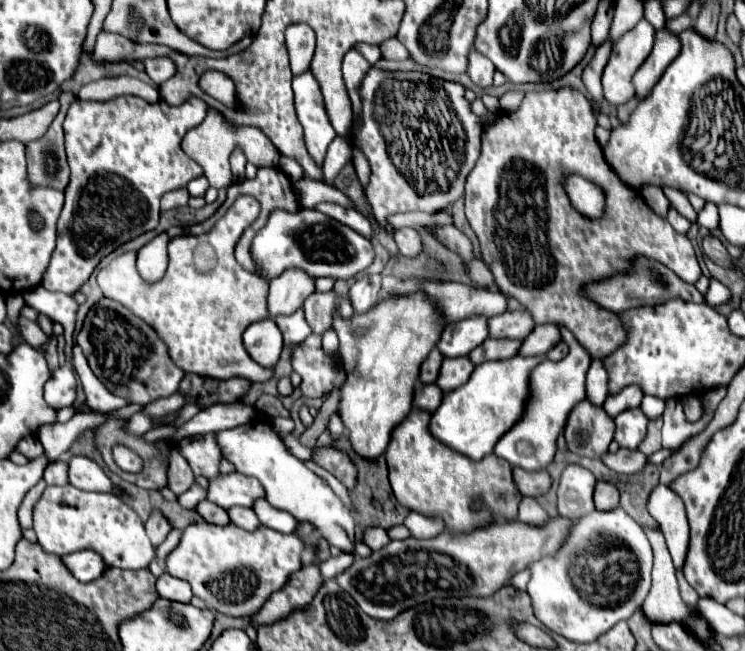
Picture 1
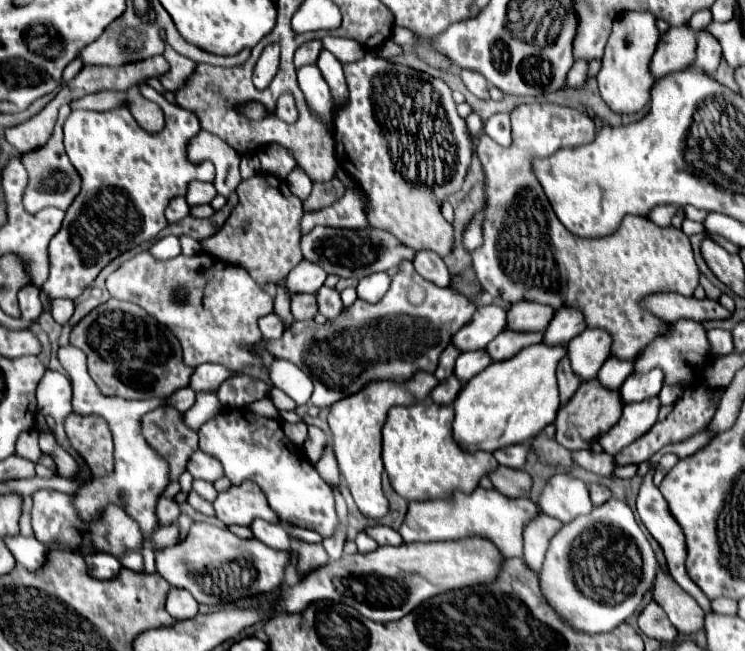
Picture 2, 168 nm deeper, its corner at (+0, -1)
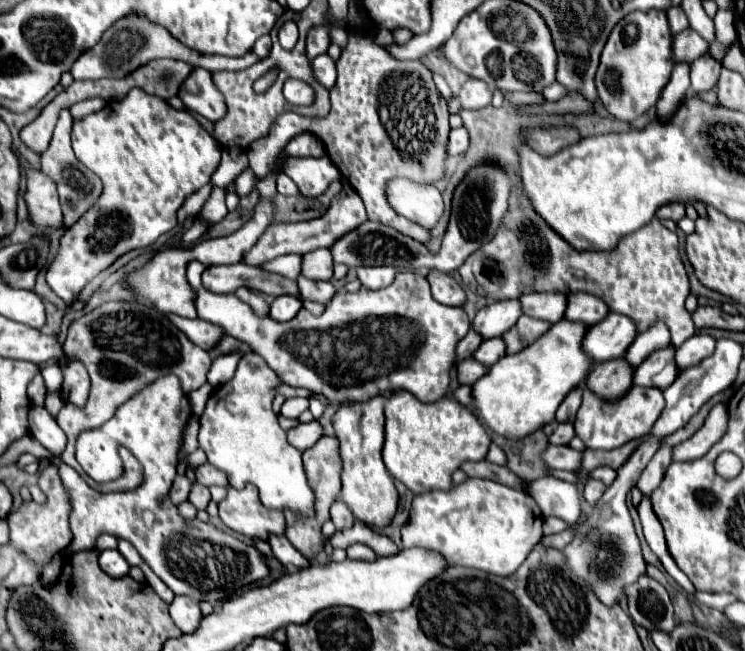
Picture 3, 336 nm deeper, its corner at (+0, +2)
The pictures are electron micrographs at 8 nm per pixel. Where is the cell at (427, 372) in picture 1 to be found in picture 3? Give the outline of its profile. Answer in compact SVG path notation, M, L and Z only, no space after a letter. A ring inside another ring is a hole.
M469 330L469 334L457 344L457 362L473 356L473 352L479 348L481 342L483 342L481 334L477 334L475 330Z

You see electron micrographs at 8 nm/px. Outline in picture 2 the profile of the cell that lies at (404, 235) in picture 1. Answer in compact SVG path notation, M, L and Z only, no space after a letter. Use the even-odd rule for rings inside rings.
M429 249L417 251L415 257L413 257L413 267L415 267L415 271L417 271L421 277L433 281L435 285L449 287L451 273L447 271L443 259L441 259L437 253L433 253L433 251L429 251Z

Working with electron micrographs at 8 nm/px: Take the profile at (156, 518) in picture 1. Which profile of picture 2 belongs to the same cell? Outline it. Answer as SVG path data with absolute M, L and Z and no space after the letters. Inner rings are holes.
M161 497L157 501L157 519L159 519L159 525L173 525L179 517L179 507L175 503L175 499L165 499Z

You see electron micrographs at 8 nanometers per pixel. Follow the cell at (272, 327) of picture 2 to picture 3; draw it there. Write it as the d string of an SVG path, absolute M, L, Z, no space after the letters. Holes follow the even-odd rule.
M279 296L273 300L271 304L271 312L269 316L273 320L279 320L279 322L285 322L285 320L291 320L297 316L297 312L301 310L303 302L299 298L291 298L291 296Z

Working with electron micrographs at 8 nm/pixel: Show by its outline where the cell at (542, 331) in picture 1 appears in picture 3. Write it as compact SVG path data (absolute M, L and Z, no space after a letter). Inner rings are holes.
M569 294L569 304L565 318L585 322L589 326L601 322L609 314L609 306L601 302L601 298L593 298L591 294Z

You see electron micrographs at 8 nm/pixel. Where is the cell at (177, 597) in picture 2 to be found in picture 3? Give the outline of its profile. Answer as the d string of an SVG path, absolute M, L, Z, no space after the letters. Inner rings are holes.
M175 596L173 604L169 606L169 612L183 634L193 634L193 630L197 630L203 618L199 604L195 604L189 596Z

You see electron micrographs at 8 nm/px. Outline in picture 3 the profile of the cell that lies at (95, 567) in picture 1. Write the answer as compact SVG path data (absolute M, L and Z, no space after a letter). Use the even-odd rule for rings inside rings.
M103 550L99 556L99 566L113 578L125 576L129 572L127 560L121 556L119 550Z

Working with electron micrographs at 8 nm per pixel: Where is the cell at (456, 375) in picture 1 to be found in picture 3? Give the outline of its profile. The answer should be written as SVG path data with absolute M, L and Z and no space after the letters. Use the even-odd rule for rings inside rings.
M489 338L489 340L483 340L479 350L473 354L473 358L477 358L477 362L481 362L483 366L493 366L505 354L507 354L505 340L503 338Z

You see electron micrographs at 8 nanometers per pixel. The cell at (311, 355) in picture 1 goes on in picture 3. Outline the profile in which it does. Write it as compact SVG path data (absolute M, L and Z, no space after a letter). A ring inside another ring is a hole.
M189 262L187 282L195 292L195 308L201 320L217 324L225 334L239 338L253 352L261 354L267 366L279 376L283 384L309 388L315 394L325 396L331 402L357 400L365 402L381 392L389 390L407 390L415 394L421 402L437 402L447 396L451 384L451 368L457 362L455 346L469 332L469 318L465 310L439 304L429 290L429 282L411 272L399 272L391 286L381 290L361 288L359 292L339 290L333 300L327 304L327 310L321 316L313 316L309 310L301 308L299 314L289 322L277 322L273 318L257 318L253 308L241 302L235 294L213 294L201 286L201 274L205 266L201 262Z

